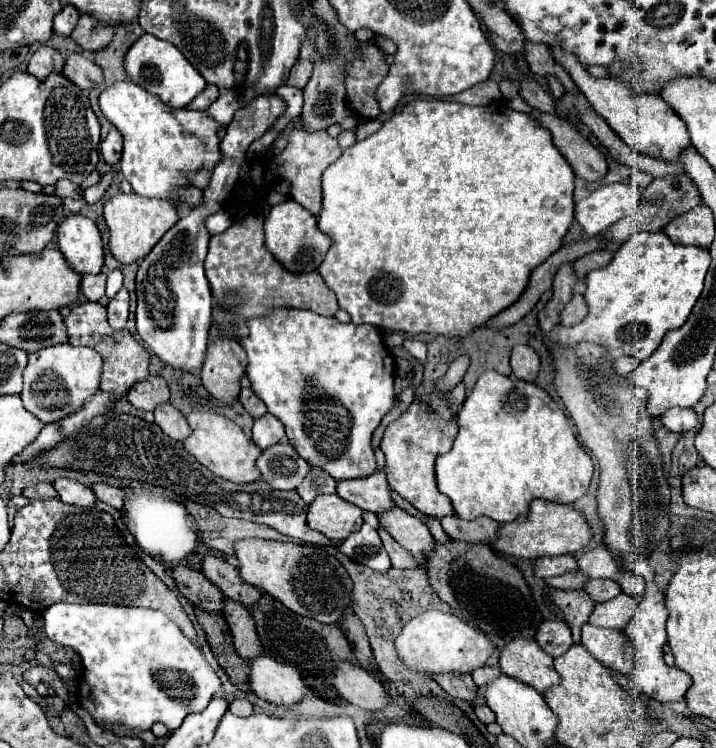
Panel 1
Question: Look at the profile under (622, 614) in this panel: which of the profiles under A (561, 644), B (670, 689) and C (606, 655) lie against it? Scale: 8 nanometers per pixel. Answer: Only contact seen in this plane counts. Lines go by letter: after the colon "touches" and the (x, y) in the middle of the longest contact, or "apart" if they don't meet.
A: apart
B: touches (632, 617)
C: touches (604, 627)

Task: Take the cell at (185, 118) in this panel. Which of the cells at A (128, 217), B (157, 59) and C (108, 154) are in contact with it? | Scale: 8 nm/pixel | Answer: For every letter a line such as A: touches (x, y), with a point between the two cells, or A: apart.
A: touches (153, 197)
B: touches (155, 95)
C: touches (122, 142)

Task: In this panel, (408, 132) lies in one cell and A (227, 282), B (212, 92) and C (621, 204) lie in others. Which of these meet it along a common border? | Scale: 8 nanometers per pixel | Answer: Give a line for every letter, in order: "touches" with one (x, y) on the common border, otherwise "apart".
A: touches (329, 287)
B: apart
C: touches (573, 209)

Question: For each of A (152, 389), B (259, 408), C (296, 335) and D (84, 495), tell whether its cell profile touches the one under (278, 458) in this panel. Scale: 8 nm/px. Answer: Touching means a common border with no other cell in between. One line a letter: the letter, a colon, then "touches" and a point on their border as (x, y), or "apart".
A: apart
B: apart
C: touches (298, 453)
D: apart

